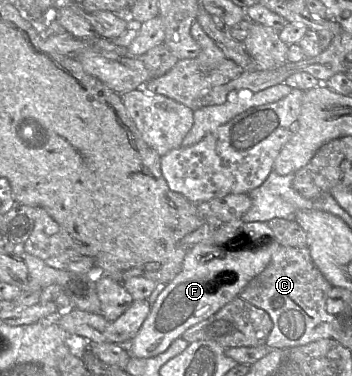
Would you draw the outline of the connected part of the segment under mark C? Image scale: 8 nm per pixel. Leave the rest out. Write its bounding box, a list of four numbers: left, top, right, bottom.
[238,245,333,349]

